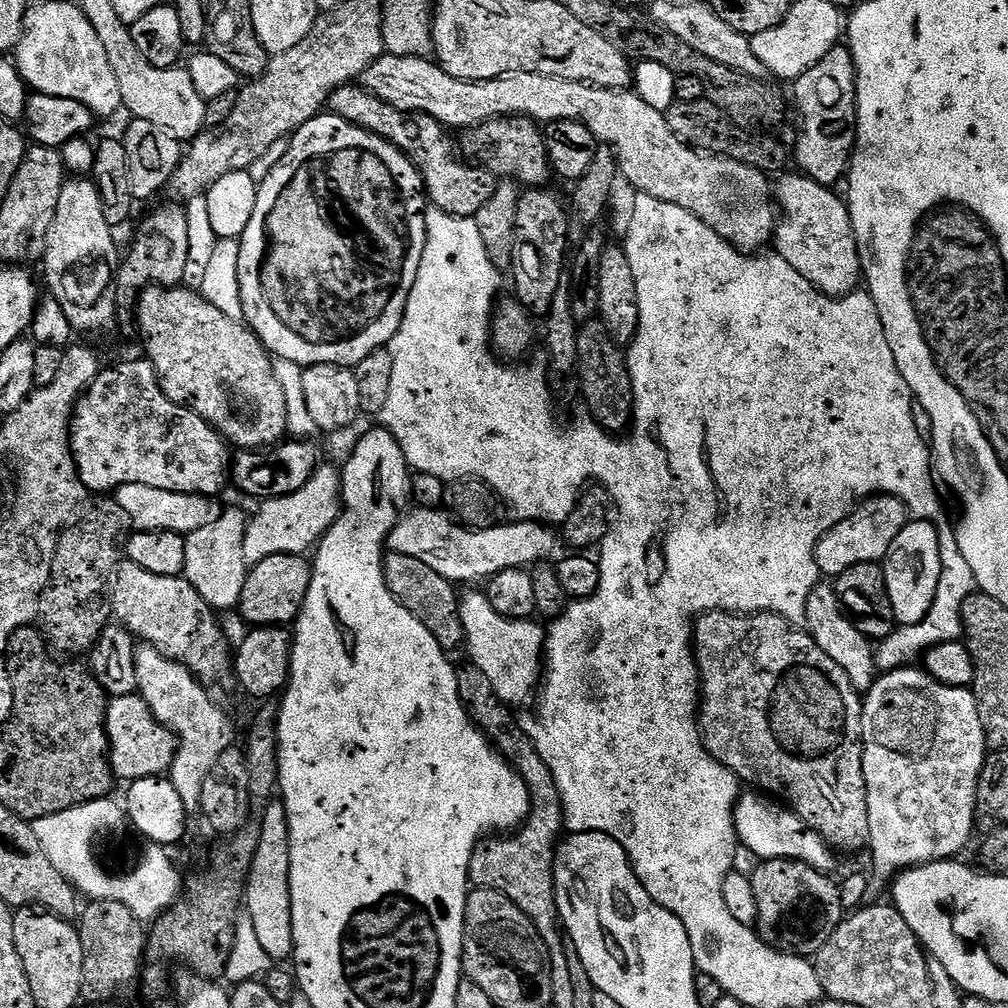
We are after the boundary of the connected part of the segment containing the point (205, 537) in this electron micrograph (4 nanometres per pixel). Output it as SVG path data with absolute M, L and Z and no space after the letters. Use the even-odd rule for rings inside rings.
M228 508L225 512L223 509L206 526L187 533L184 542L186 566L182 575L214 610L235 609L239 605L242 586L246 582L250 567L242 554L245 527L246 516L236 508Z

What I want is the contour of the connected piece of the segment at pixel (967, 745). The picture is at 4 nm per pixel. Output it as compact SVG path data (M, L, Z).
M907 666L885 671L876 678L862 700L860 713L860 743L864 749L862 754L862 770L866 778L866 810L870 814L870 838L868 848L872 852L872 868L880 876L895 877L909 868L918 868L921 864L933 864L935 860L951 860L959 857L960 851L968 844L972 836L972 827L977 827L976 819L976 791L978 790L978 778L982 774L982 766L989 755L988 739L984 736L982 718L978 714L976 695L971 688L955 688L939 684L933 676L923 670Z

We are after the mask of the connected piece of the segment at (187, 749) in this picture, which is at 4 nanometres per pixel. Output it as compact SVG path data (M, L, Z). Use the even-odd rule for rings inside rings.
M140 646L136 649L136 692L150 706L154 718L159 724L164 725L173 737L178 741L172 757L172 767L170 769L170 781L174 790L177 791L178 798L185 809L199 809L202 798L202 786L204 780L214 770L214 762L228 748L233 747L232 724L228 721L228 716L212 701L212 696L207 692L205 685L196 679L195 674L186 666L158 654L158 650L147 646Z

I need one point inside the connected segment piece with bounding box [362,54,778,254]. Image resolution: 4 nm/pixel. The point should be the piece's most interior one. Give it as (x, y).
(732, 198)

